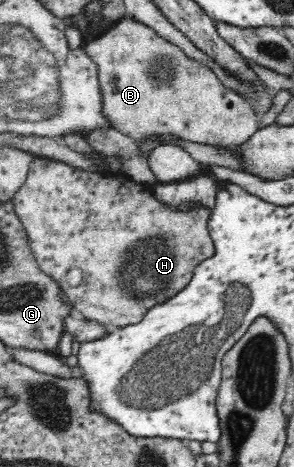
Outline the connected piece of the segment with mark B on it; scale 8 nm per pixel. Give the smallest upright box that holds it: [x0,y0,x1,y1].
[84,18,259,147]

